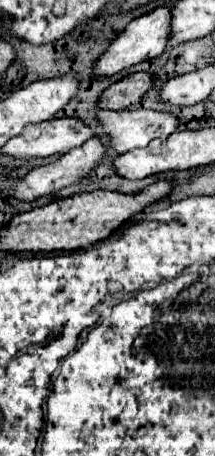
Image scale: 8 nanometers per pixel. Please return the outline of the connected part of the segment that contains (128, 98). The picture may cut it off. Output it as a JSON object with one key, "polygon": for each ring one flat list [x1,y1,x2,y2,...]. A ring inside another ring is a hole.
{"polygon":[[149,73,127,75,103,91,103,95,97,101,97,107,111,109,111,111,123,111,125,107,139,103,151,85,153,81]]}

